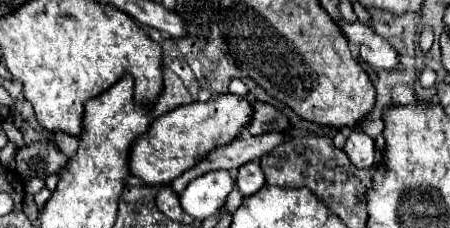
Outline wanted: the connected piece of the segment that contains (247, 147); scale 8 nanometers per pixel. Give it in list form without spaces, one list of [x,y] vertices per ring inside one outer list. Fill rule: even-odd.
[[[242,134],[240,138],[236,138],[234,142],[226,144],[224,148],[214,148],[204,160],[200,160],[196,166],[188,168],[184,174],[180,174],[176,180],[172,180],[170,186],[172,186],[172,190],[176,194],[180,194],[190,180],[198,178],[204,172],[218,170],[218,168],[226,168],[226,170],[232,170],[234,172],[242,164],[252,162],[252,160],[258,160],[260,156],[268,154],[282,140],[284,140],[282,134],[260,134],[260,136]]]

